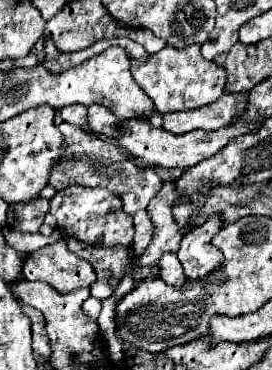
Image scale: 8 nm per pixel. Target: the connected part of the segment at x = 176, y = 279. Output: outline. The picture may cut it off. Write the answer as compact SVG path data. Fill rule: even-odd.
M165 254L161 258L161 278L167 282L167 284L173 284L173 286L183 286L187 280L183 278L183 268L179 264L179 258L177 254Z

